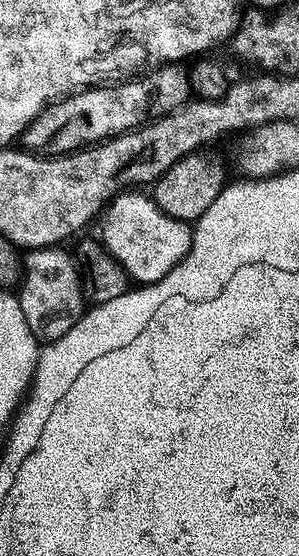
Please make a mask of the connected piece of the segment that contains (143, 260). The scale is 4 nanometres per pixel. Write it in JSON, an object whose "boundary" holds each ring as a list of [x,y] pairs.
{"boundary":[[[125,190],[113,197],[101,232],[103,245],[125,268],[127,275],[138,285],[159,282],[191,250],[191,246],[177,250],[179,236],[183,240],[193,238],[193,229],[188,223],[169,217],[156,202],[141,190]]]}

